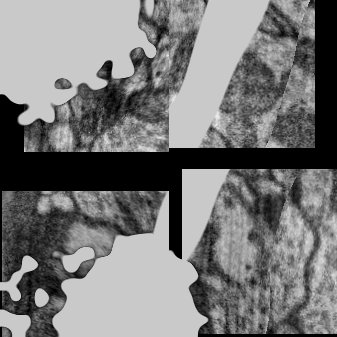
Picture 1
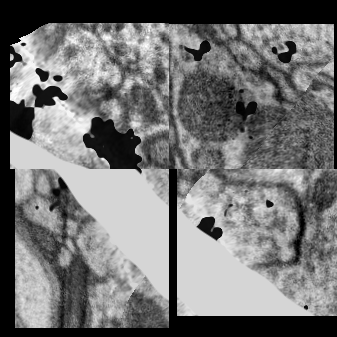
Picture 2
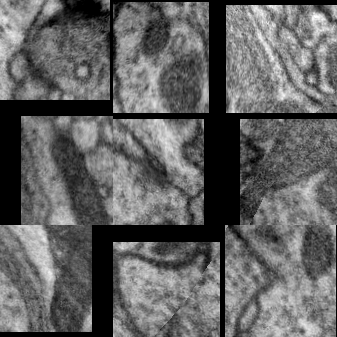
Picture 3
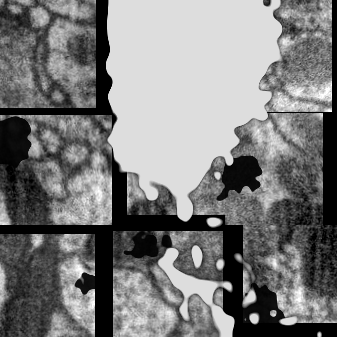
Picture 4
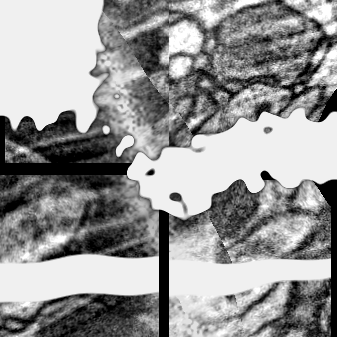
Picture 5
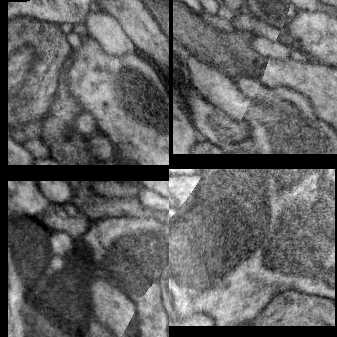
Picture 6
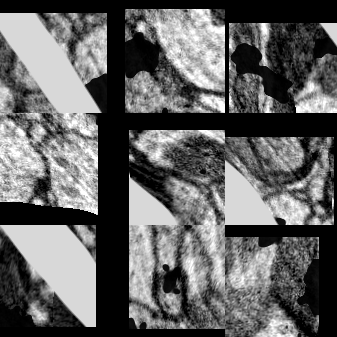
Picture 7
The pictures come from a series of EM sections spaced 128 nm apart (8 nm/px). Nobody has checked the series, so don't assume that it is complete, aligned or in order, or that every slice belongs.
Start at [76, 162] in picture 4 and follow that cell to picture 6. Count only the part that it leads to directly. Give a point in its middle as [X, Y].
[112, 189]

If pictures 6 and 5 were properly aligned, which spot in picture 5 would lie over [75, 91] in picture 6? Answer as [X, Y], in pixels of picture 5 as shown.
[244, 99]

